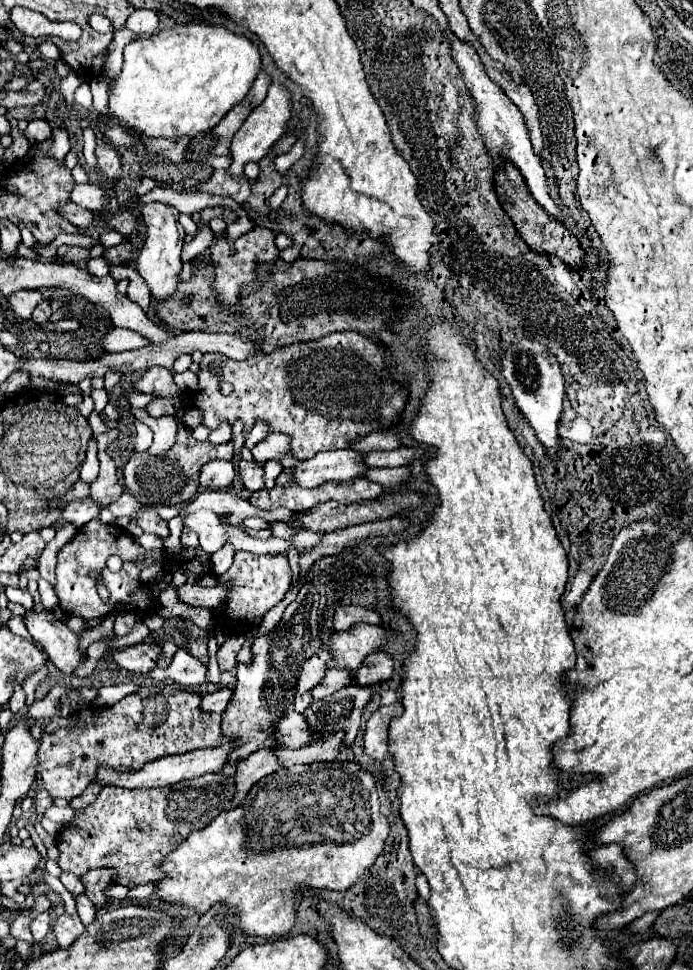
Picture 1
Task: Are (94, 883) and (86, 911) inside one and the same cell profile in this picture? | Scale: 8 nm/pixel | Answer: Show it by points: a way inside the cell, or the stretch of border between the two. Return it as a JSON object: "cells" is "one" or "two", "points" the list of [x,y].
{"cells":"two","points":[[84,893],[92,901],[92,904],[94,905],[94,908],[96,909],[96,912],[98,914]]}

